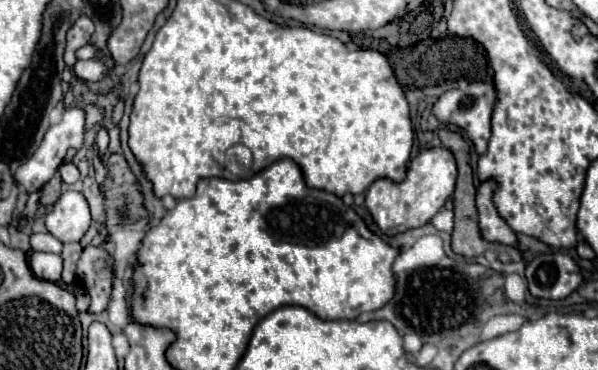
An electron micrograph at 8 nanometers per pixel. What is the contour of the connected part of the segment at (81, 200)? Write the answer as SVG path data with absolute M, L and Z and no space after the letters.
M62 192L52 210L46 214L46 228L52 236L68 242L80 242L91 224L88 202L82 192Z

